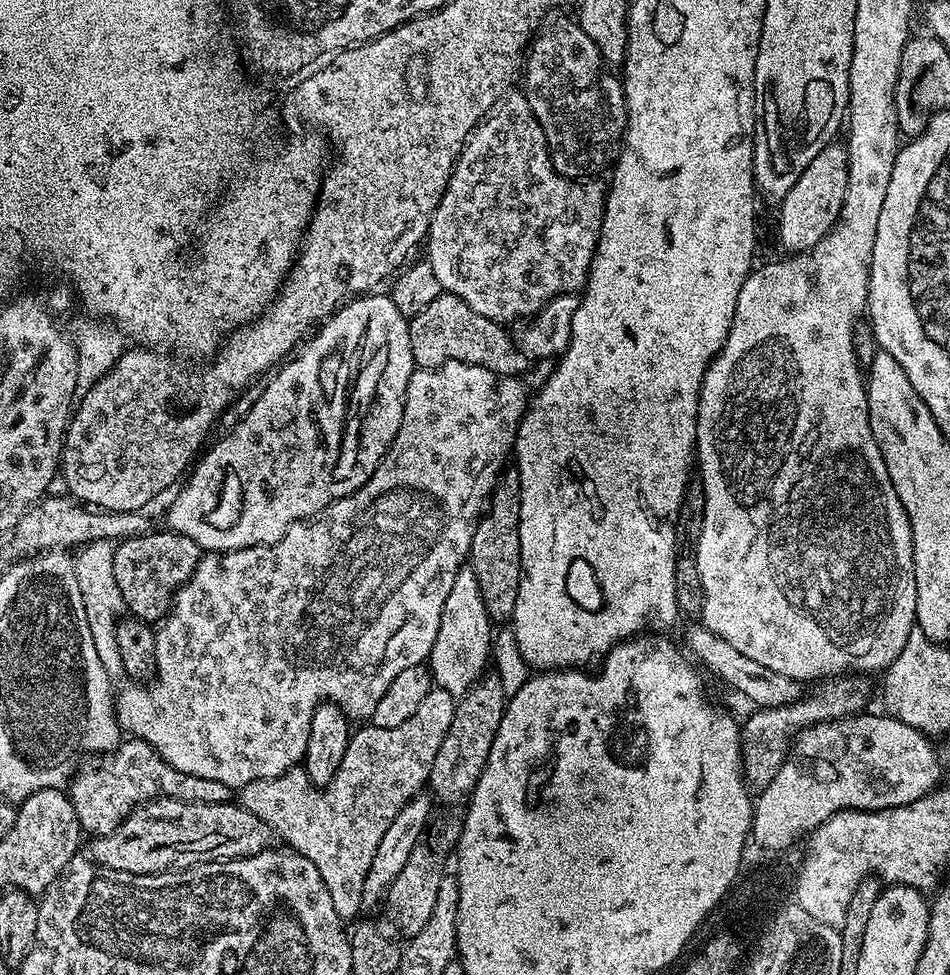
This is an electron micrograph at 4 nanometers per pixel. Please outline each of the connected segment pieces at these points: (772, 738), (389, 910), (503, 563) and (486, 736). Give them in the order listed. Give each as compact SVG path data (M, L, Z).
M860 674L833 676L825 679L824 688L818 689L813 696L805 694L793 704L753 711L753 716L740 724L740 766L749 789L763 790L774 774L778 774L790 751L790 737L797 730L825 720L843 720L845 716L863 713L872 692L871 686L864 680L867 679Z
M444 816L436 824L429 823L426 835L419 844L410 850L410 858L406 858L406 866L402 866L402 874L394 878L394 882L388 888L384 920L382 919L383 931L396 934L400 928L400 919L404 916L405 937L411 938L415 932L422 930L434 911L434 904L438 902L438 888L442 886L442 878L446 874L444 863L449 863L450 857L455 853L456 846L460 842L460 829L462 820L457 816Z
M508 470L500 477L499 484L492 491L492 499L488 502L488 510L478 522L472 539L470 567L478 574L478 590L482 590L482 602L486 602L486 614L493 622L511 621L514 606L518 602L518 586L522 574L522 550L520 549L520 476L515 470Z
M496 674L485 675L472 685L465 696L459 697L454 722L450 722L450 730L442 738L442 746L438 746L438 755L434 757L434 766L428 779L431 795L439 803L441 800L444 804L467 805L490 758L490 746L494 746L494 734L498 734L498 726L502 726L505 707L502 682Z

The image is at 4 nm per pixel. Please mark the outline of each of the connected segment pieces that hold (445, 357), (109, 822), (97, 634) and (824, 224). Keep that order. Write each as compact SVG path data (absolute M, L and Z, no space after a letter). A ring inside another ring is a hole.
M441 291L430 306L422 309L408 321L410 330L410 350L414 354L416 368L437 368L446 362L466 362L494 370L499 376L523 377L530 357L519 347L505 325L490 318L482 318L478 310L470 310L462 298Z
M124 738L121 739L115 752L89 755L77 767L76 774L70 781L70 795L74 814L78 814L81 833L88 835L89 832L89 837L95 838L111 834L134 809L140 807L141 804L147 804L150 800L167 798L185 800L191 804L226 804L233 799L234 789L222 782L213 782L211 778L198 778L194 774L184 774L182 770L170 766L170 762L162 759L158 750L154 750L154 746L150 746L146 741Z
M93 540L79 549L80 556L75 557L78 586L82 590L82 606L86 606L86 622L90 622L90 635L94 638L95 650L102 666L105 667L109 679L118 680L124 676L125 655L118 650L116 633L122 617L125 615L122 590L118 590L118 582L114 578L113 541Z
M833 142L806 166L797 176L794 186L779 201L780 225L776 232L780 235L780 244L788 254L810 252L814 245L834 227L836 219L846 198L846 182L848 181L848 150L843 143Z

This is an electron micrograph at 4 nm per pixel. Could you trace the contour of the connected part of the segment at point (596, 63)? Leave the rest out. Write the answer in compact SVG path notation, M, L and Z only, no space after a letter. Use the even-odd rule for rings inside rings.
M556 20L553 24L547 24L545 23L537 31L526 53L522 91L528 98L530 110L538 118L546 134L548 153L556 172L570 180L583 181L585 178L600 174L596 172L602 171L604 167L607 169L613 163L617 153L621 151L624 129L628 126L624 85L621 77L617 73L616 76L612 73L615 71L599 52L598 46L591 40L590 35L580 28L579 23L572 21L571 24L568 20Z

